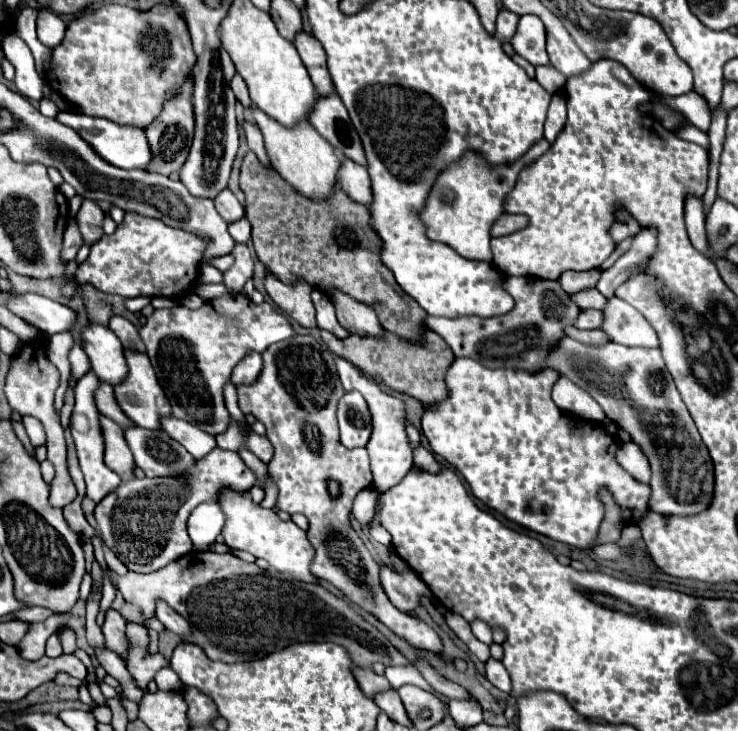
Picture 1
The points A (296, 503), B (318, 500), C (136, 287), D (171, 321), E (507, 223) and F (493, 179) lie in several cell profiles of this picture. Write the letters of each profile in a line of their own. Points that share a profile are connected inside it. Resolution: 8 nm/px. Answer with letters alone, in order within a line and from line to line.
A B
C
D
E
F

